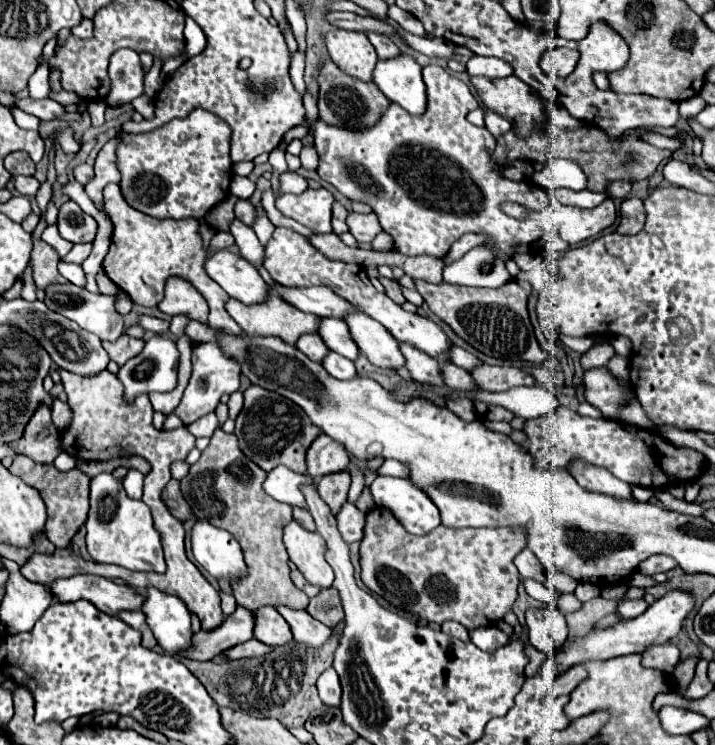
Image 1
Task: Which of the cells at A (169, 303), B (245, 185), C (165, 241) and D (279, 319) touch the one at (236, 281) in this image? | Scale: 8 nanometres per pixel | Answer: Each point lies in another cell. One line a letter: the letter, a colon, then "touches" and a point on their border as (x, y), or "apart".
A: apart
B: apart
C: touches (213, 279)
D: touches (249, 304)

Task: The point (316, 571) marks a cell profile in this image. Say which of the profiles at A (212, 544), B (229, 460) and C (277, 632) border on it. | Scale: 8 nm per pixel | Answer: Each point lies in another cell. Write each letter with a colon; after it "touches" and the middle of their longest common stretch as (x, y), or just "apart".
A: apart
B: touches (283, 542)
C: apart

